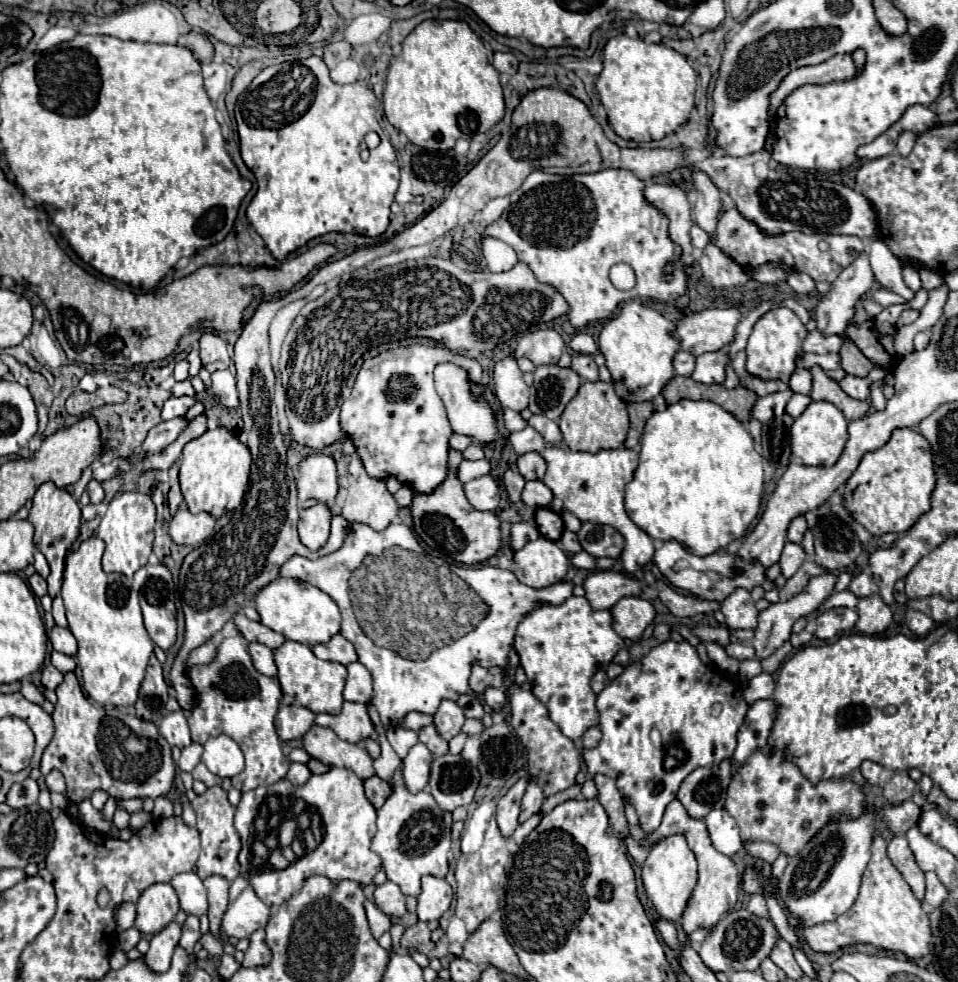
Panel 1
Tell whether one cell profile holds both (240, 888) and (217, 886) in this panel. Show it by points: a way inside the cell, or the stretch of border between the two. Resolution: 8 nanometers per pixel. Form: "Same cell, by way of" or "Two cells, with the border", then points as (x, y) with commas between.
Two cells, with the border (221, 936), (221, 922), (223, 916), (225, 915), (225, 912), (227, 911), (230, 881)

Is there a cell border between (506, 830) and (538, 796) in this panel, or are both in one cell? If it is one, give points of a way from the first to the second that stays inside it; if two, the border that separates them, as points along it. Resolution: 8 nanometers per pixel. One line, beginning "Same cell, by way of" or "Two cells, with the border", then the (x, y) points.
Two cells, with the border (520, 823), (518, 819), (520, 816), (522, 799), (525, 795), (528, 786), (528, 781)

